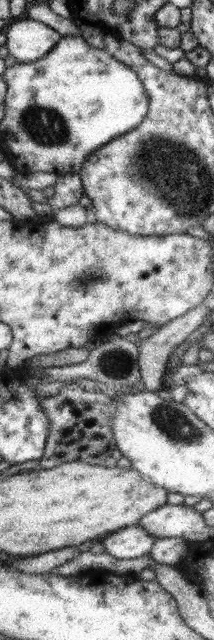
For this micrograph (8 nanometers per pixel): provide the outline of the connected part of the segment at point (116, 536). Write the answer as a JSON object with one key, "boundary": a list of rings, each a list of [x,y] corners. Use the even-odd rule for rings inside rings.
{"boundary":[[[135,524],[119,531],[114,531],[100,540],[105,552],[118,559],[135,559],[151,551],[156,537],[149,534],[141,524]]]}

